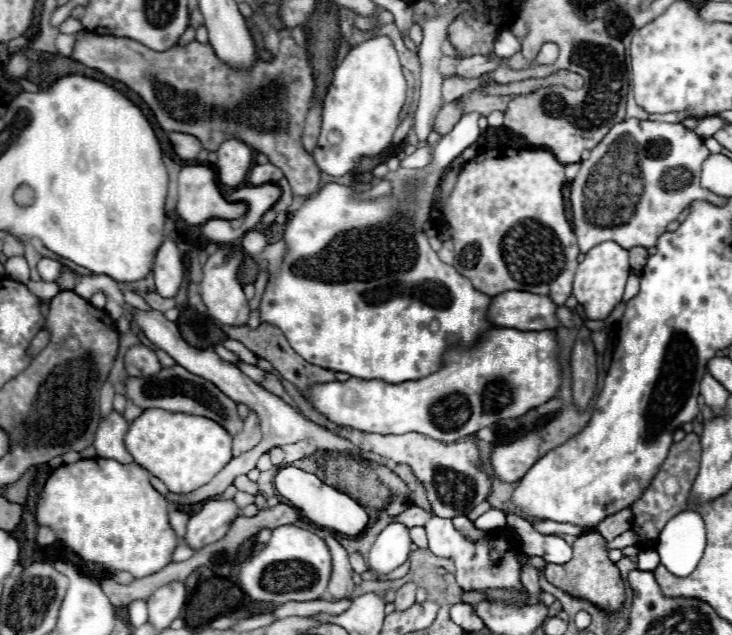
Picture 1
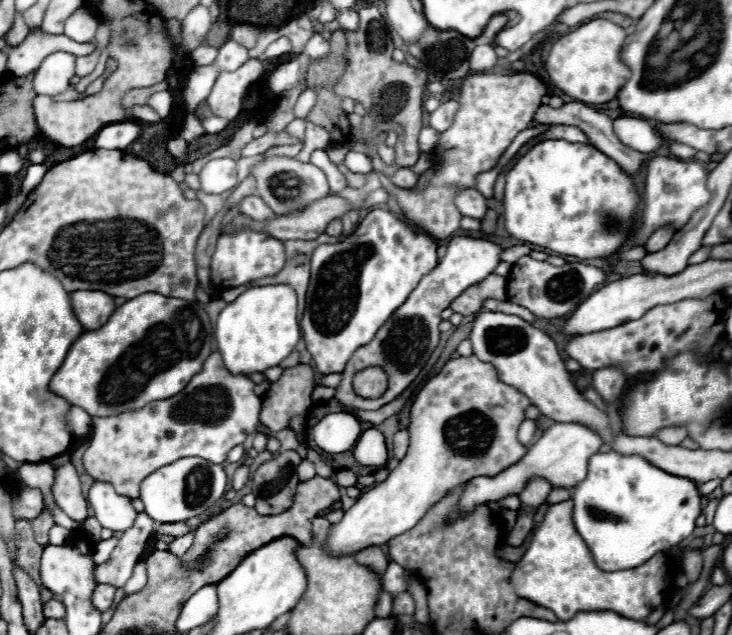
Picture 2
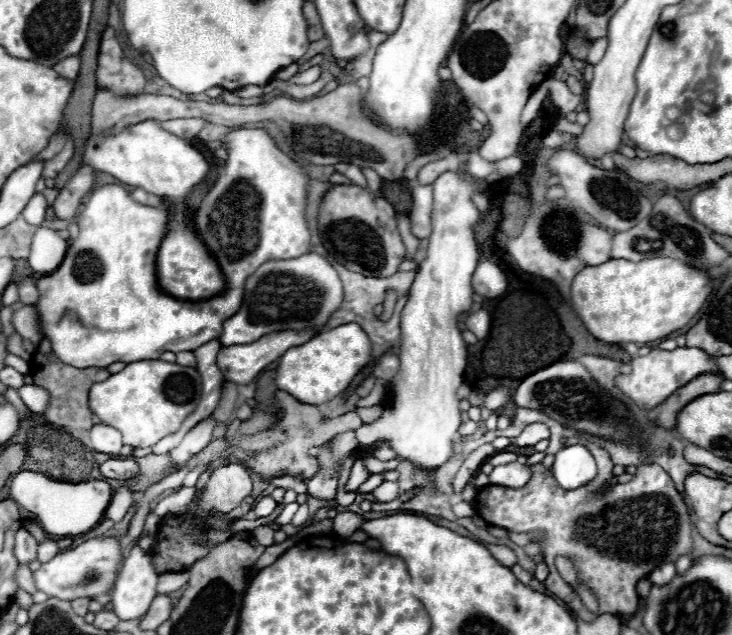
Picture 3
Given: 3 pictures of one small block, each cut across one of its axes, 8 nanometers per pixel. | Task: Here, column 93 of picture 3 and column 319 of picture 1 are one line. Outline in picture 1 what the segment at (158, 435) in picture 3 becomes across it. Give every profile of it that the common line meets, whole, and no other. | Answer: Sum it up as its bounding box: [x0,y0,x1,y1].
[310,328,562,442]

